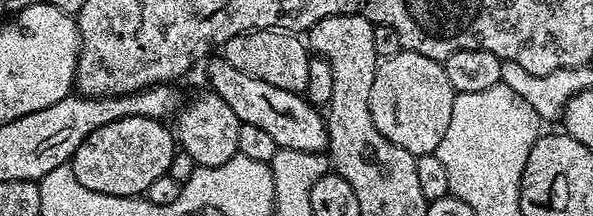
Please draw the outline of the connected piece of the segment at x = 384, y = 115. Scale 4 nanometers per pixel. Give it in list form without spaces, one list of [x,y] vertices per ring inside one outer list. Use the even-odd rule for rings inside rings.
[[[401,49],[399,56],[382,58],[377,63],[369,97],[371,120],[375,120],[375,128],[379,128],[391,144],[399,144],[399,148],[414,156],[436,154],[439,140],[443,140],[451,124],[454,97],[451,80],[447,80],[442,63],[427,60],[427,56],[419,56],[419,52]]]

